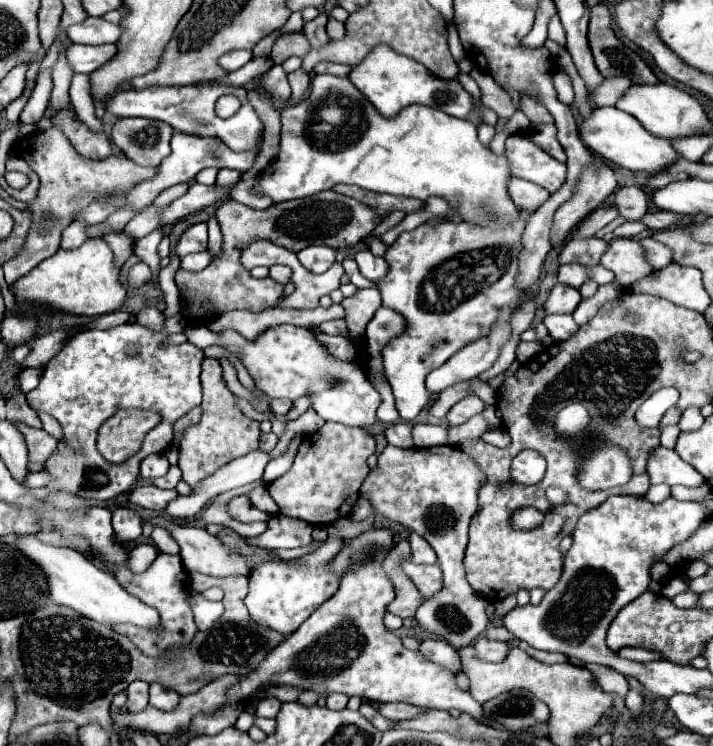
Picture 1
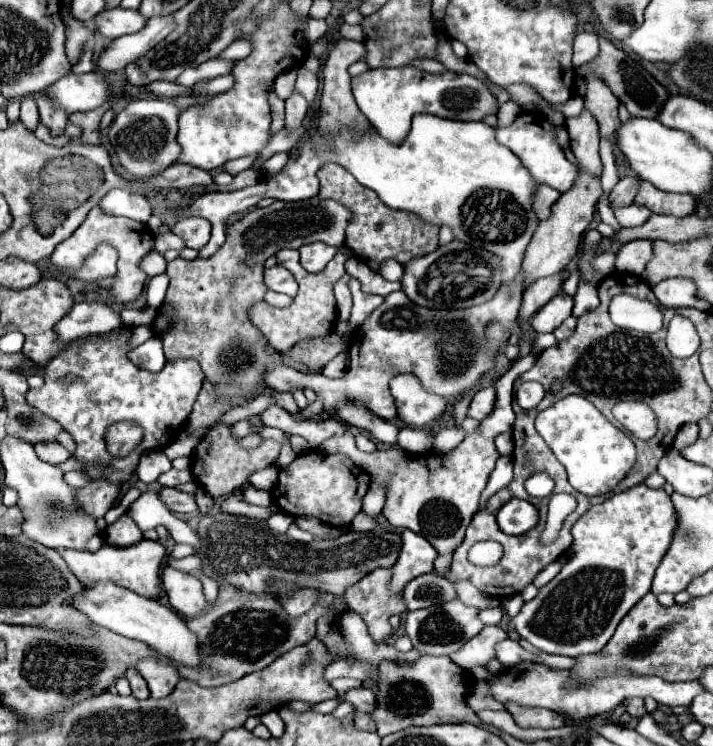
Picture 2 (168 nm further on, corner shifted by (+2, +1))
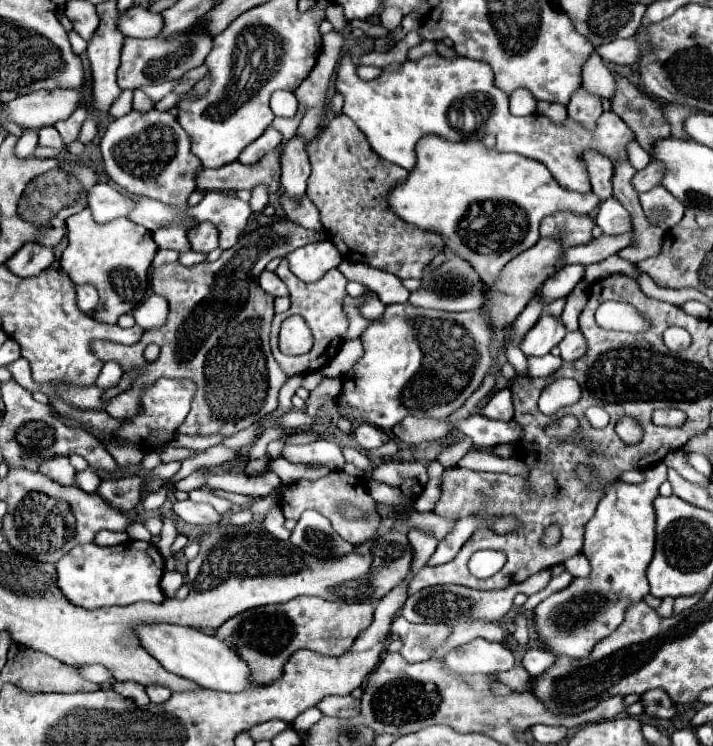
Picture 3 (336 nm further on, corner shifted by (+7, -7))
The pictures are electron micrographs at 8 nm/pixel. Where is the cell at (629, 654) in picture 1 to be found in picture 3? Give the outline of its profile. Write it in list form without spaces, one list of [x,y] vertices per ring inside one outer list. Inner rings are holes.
[[[532,648],[526,652],[524,656],[524,668],[530,672],[530,676],[538,676],[540,672],[544,672],[544,668],[552,666],[552,652],[548,652],[546,648]]]

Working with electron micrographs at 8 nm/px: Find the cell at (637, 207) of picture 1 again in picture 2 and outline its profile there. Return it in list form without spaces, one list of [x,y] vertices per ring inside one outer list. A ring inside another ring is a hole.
[[[641,182],[633,202],[649,208],[653,214],[687,216],[695,210],[695,198],[691,194],[669,194],[649,182]]]

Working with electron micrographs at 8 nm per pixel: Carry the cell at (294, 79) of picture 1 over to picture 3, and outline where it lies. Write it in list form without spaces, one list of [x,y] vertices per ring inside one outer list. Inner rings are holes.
[[[294,136],[288,140],[288,144],[284,144],[282,192],[298,202],[306,194],[308,176],[310,176],[310,162],[306,154],[306,144],[300,140],[300,136]]]

